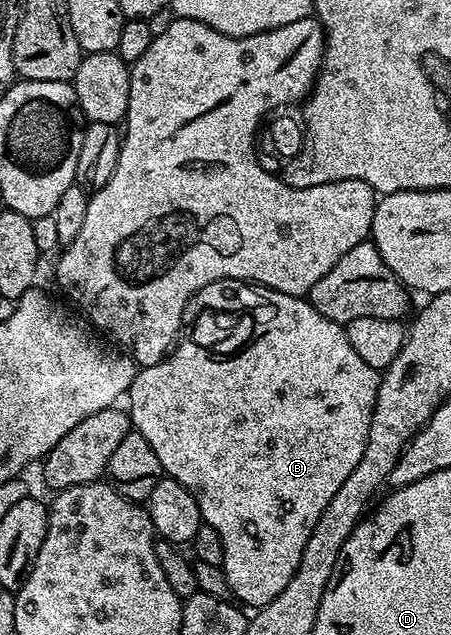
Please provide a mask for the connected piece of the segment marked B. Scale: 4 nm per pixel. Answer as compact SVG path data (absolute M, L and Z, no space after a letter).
M272 291L270 302L272 308L266 313L266 326L256 341L249 342L240 349L238 358L226 358L222 362L212 364L212 360L208 360L208 356L200 352L200 348L181 339L160 362L149 368L140 368L126 393L126 408L132 417L132 427L142 434L142 438L146 438L146 442L150 442L154 454L158 454L158 462L162 462L164 467L164 476L182 482L182 486L186 486L186 490L190 490L190 494L194 494L198 502L201 521L218 530L218 538L222 538L224 551L224 574L231 588L231 595L241 605L269 604L298 570L298 562L302 558L306 538L310 538L310 530L314 530L314 522L318 522L330 498L338 494L338 486L346 482L350 470L358 466L358 458L362 458L362 450L368 441L372 421L372 407L380 385L377 369L358 358L354 346L350 346L347 331L330 318L318 314L318 310L314 310L314 306L308 303L305 297Z

